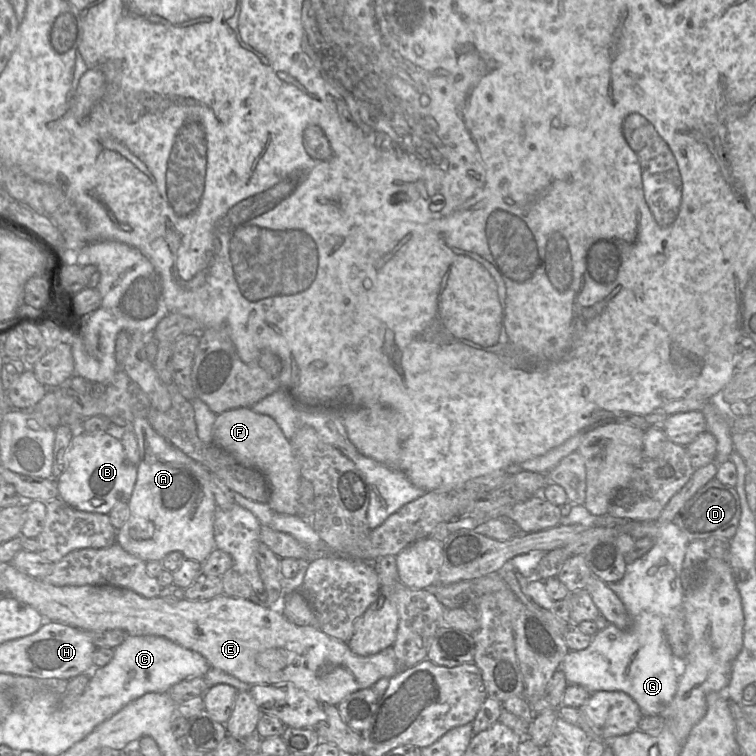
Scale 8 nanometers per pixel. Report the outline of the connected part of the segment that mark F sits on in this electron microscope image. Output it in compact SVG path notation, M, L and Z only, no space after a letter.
M237 408L218 414L213 425L213 443L229 453L244 467L258 470L266 478L270 497L268 506L276 513L301 516L299 485L300 466L290 441L273 418L258 414L251 408Z

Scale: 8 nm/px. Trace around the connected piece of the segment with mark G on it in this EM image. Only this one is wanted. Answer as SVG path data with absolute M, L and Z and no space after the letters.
M629 521L627 534L635 540L644 537L652 537L655 540L652 549L641 558L627 564L625 574L620 581L606 583L625 605L632 618L632 626L628 630L621 630L610 624L603 631L598 631L586 649L569 651L559 669L564 672L569 685L580 685L590 693L622 691L638 704L643 717L656 716L660 715L673 700L677 691L678 680L683 674L684 660L673 655L664 629L667 618L683 604L684 587L681 581L681 572L690 541L674 522Z

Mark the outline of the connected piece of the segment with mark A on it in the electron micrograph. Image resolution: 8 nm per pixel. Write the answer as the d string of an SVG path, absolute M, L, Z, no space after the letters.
M136 418L131 429L137 437L140 461L136 466L136 483L128 500L129 517L117 530L117 544L144 562L161 561L169 553L180 552L184 559L203 563L215 548L213 524L216 503L210 472L158 434L146 419Z

